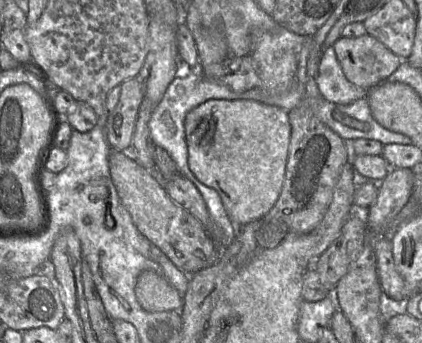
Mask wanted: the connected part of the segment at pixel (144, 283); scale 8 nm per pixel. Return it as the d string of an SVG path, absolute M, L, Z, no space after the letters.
M152 270L142 272L135 288L136 298L148 312L181 311L184 297L162 275Z

